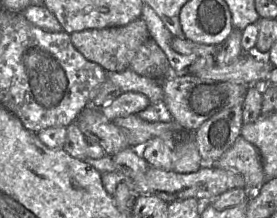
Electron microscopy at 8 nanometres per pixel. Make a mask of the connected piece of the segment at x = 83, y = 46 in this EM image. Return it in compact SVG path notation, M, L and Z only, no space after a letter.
M140 17L127 25L88 29L70 34L74 47L84 57L107 72L121 72L130 67L139 47L150 37Z

